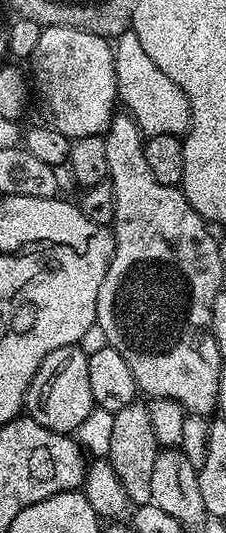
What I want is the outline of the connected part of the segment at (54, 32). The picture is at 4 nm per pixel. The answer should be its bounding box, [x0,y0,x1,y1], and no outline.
[29,26,118,141]

